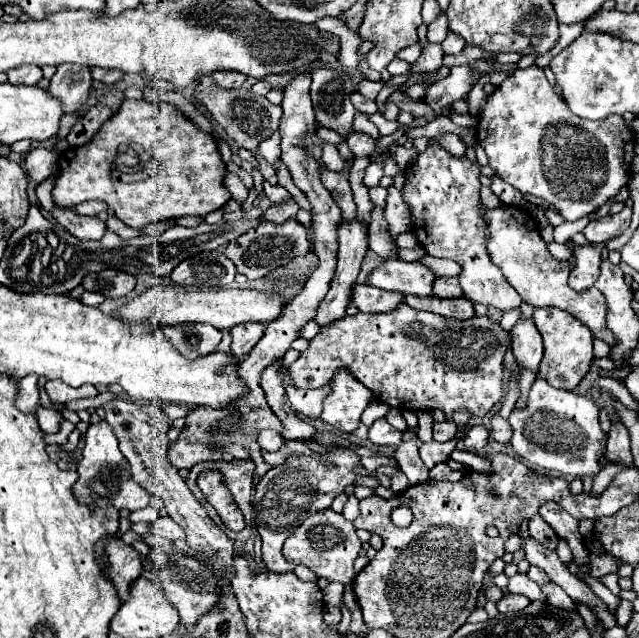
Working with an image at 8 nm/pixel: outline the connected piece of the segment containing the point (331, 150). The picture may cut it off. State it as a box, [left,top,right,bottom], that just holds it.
[323,145,345,171]

